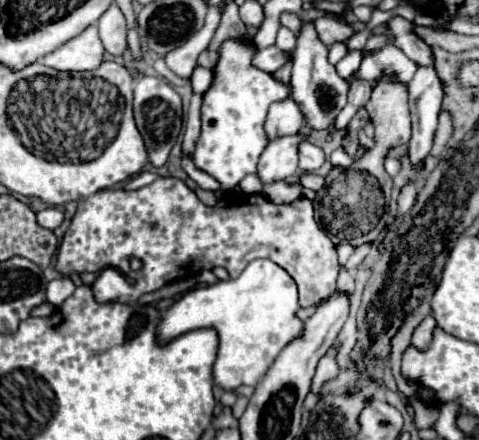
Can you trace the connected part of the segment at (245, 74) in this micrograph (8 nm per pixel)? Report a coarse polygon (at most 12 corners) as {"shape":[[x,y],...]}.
{"shape":[[226,40],[194,164],[222,190],[257,172],[268,106],[288,84]]}

